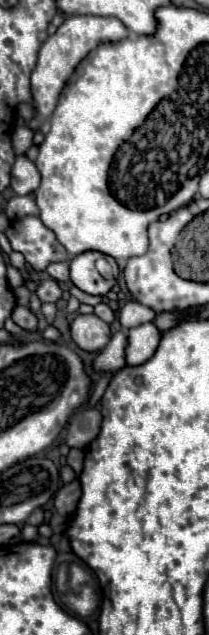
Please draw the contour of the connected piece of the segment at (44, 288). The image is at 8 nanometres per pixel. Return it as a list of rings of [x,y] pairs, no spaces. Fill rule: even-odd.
[[[47,279],[47,281],[39,283],[39,287],[37,287],[37,295],[39,295],[39,299],[43,303],[47,303],[47,301],[55,303],[61,297],[61,293],[63,291],[61,291],[61,287],[59,287],[59,283],[55,279]]]

